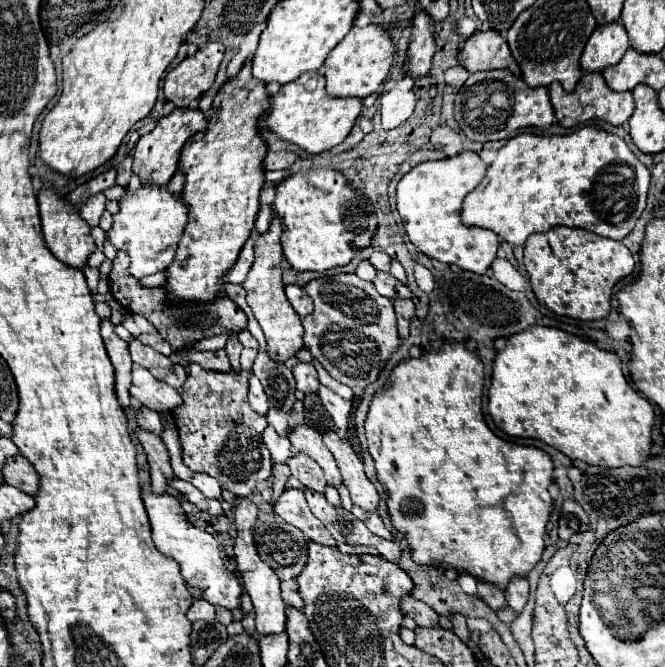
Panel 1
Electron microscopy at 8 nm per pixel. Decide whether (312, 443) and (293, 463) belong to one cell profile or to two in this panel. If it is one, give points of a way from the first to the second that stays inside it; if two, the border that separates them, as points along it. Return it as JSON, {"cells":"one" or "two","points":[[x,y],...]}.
{"cells":"two","points":[[299,453],[307,454],[320,465],[327,480],[327,485]]}

